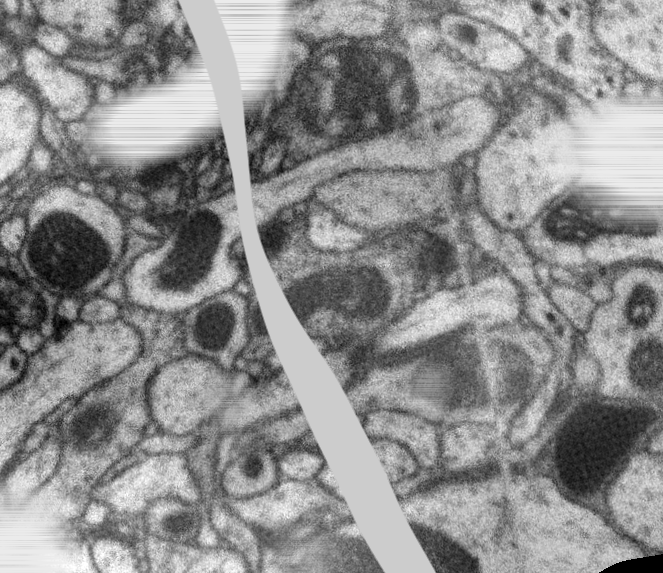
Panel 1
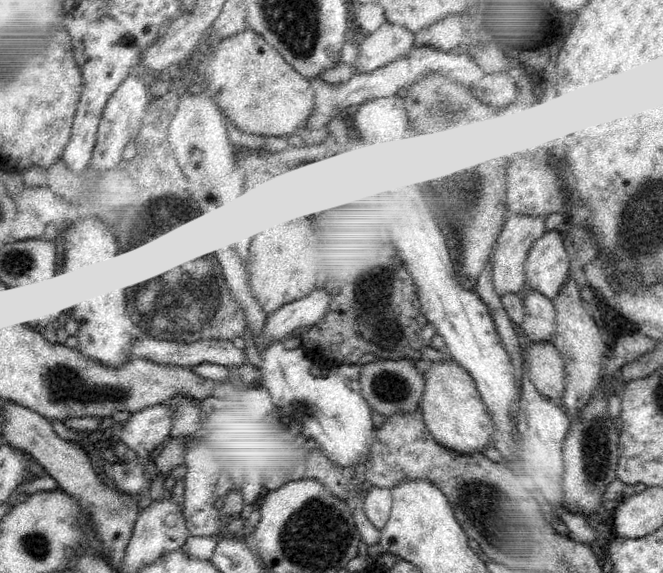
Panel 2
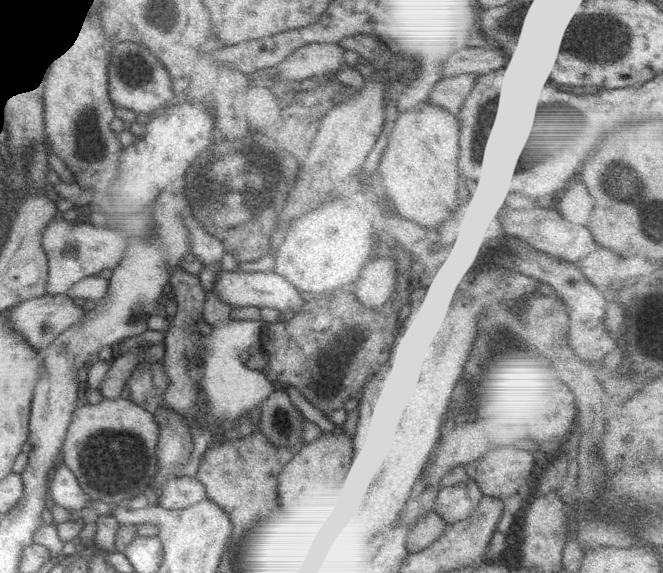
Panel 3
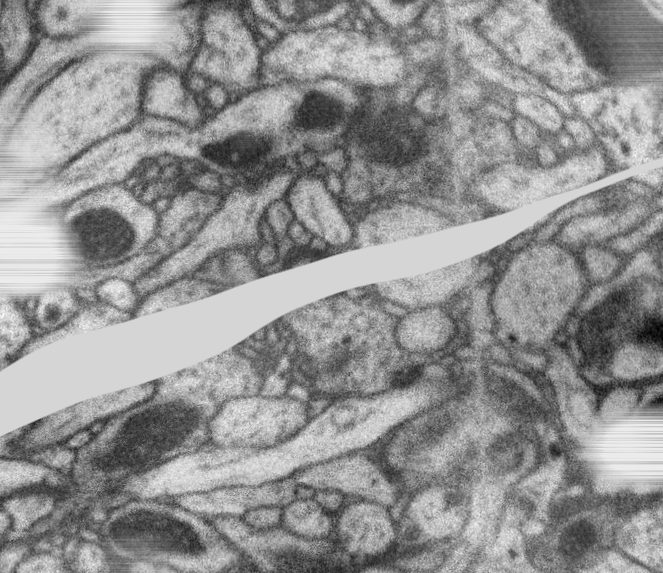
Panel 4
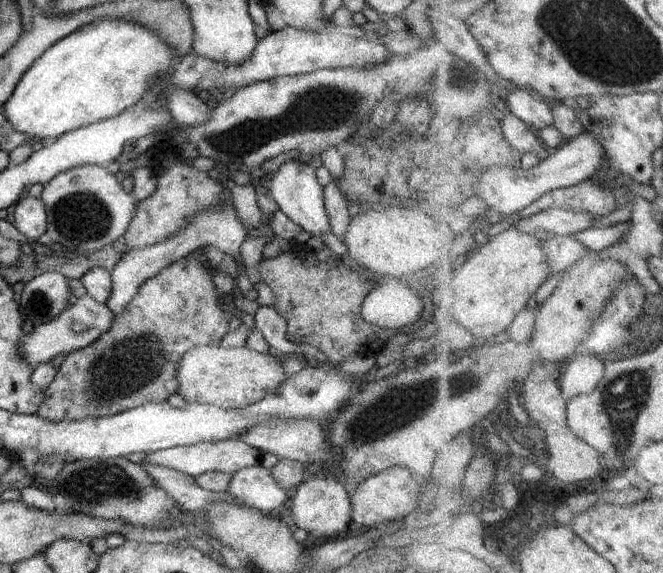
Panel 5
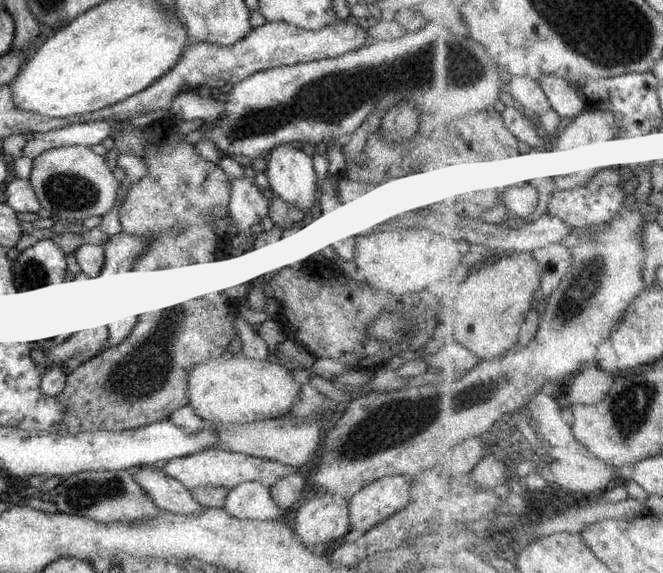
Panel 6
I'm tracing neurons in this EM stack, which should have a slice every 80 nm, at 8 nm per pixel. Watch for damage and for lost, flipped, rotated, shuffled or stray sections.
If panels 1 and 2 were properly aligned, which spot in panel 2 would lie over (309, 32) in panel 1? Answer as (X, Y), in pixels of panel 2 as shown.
(116, 329)

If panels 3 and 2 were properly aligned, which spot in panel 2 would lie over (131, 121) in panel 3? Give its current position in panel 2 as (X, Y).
(62, 329)

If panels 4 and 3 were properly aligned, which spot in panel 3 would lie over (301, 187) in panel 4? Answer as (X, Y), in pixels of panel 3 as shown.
(212, 284)

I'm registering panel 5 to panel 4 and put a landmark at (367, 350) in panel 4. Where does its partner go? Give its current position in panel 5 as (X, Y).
(334, 319)

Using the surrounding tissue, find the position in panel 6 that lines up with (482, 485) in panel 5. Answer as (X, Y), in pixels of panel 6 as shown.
(483, 491)

